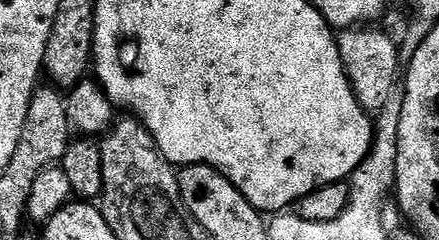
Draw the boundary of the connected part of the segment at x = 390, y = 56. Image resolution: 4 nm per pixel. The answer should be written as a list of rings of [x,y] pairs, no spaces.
[[[354,26],[342,28],[336,33],[339,58],[343,58],[343,70],[353,87],[353,93],[365,111],[376,114],[383,110],[391,90],[399,83],[403,72],[403,61],[398,41],[392,40],[377,26]]]

